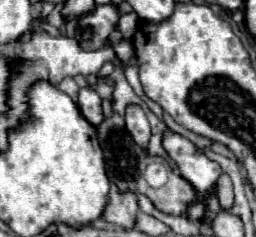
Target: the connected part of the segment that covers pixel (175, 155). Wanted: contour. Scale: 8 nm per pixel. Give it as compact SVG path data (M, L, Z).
M170 130L164 134L164 148L170 154L170 158L178 164L180 176L188 180L196 192L196 202L190 204L184 210L184 214L190 220L204 220L206 216L204 198L214 190L216 180L222 174L222 168L210 158L206 158L192 142Z

